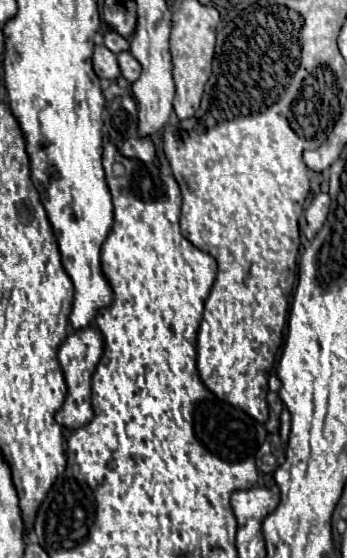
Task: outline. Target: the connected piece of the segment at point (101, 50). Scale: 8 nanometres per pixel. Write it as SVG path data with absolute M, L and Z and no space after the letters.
M103 44L95 46L95 54L93 54L93 68L97 72L99 78L109 78L115 80L121 72L119 72L119 64L117 64L117 56Z

